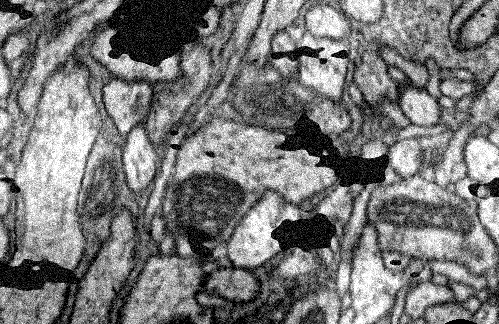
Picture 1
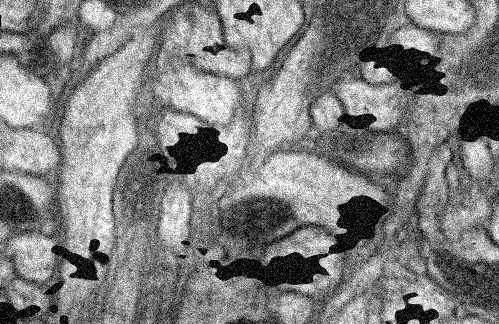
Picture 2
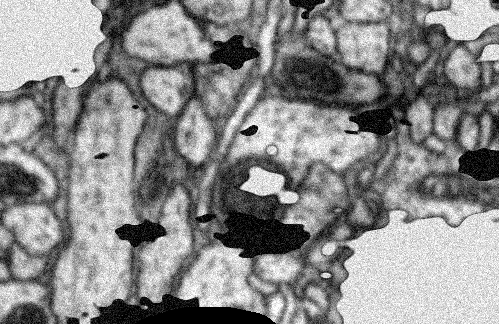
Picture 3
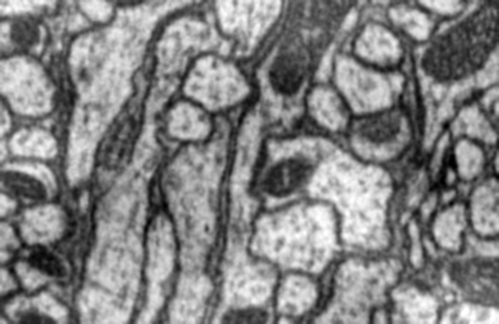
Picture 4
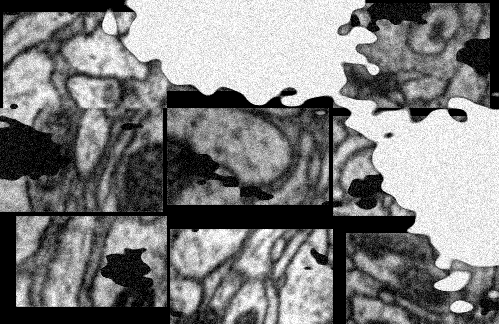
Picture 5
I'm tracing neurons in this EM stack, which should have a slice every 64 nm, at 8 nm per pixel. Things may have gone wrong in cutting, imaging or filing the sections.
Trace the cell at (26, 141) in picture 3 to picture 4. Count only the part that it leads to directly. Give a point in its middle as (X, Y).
(29, 144)

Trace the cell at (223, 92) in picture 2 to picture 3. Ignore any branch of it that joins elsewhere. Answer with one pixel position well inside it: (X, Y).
(165, 35)

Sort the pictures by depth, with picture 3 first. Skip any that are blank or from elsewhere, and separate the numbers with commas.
3, 1, 5, 2, 4

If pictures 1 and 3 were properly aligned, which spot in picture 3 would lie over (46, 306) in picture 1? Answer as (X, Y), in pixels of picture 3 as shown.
(114, 285)

